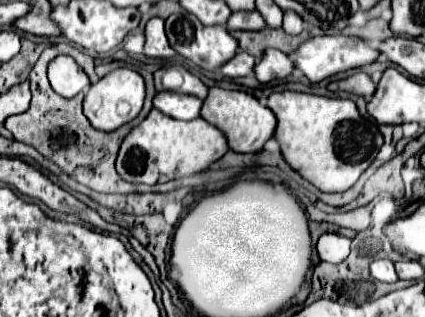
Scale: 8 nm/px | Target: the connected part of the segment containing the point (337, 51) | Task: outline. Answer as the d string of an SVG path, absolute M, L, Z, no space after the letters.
M338 34L338 36L314 36L314 38L308 38L306 42L302 42L296 50L294 64L298 70L304 72L304 76L310 82L322 82L324 78L328 78L332 74L338 74L338 72L344 72L350 68L360 68L364 64L374 62L376 58L378 58L378 52L374 48L366 46L364 40Z

